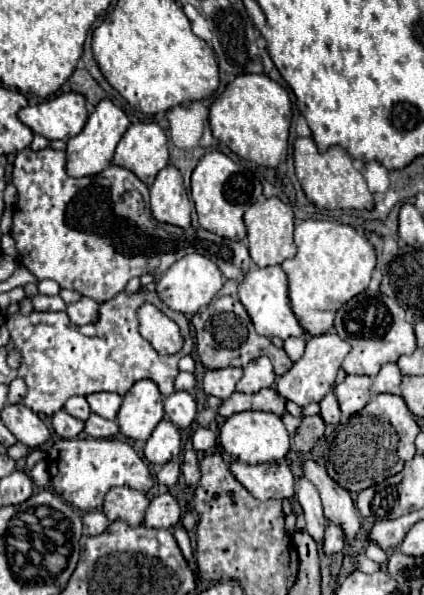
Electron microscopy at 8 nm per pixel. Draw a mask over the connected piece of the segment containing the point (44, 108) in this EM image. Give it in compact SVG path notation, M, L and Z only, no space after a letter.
M76 92L60 94L42 104L22 108L18 118L30 126L34 134L42 134L48 140L70 140L88 120L86 98Z

